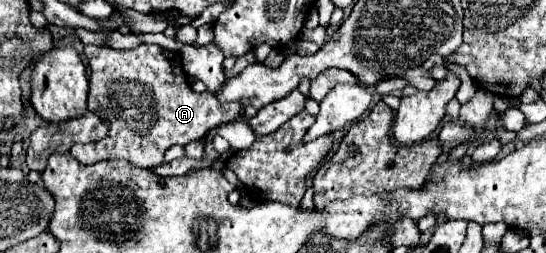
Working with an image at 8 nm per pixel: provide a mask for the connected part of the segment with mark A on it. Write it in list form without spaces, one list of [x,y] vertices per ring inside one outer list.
[[[141,44],[133,50],[115,50],[111,46],[85,46],[85,56],[91,66],[91,78],[89,78],[89,100],[87,106],[91,110],[97,110],[97,114],[103,114],[103,122],[109,122],[111,130],[107,138],[93,142],[89,146],[75,144],[71,148],[71,154],[83,162],[83,164],[95,164],[101,160],[111,158],[123,158],[129,160],[137,168],[153,168],[157,164],[163,164],[163,154],[173,146],[181,144],[185,146],[191,140],[201,140],[207,130],[211,130],[217,124],[233,122],[241,112],[243,106],[239,102],[229,102],[219,106],[215,98],[211,98],[209,92],[197,94],[191,90],[187,82],[187,74],[183,66],[173,66],[173,58],[165,58],[163,53],[176,53],[175,51],[160,48],[157,44]]]

